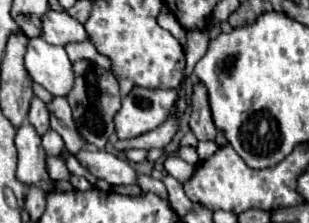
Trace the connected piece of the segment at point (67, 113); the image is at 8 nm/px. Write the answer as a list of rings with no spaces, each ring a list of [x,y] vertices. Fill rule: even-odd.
[[[54,96],[52,102],[46,104],[50,112],[50,128],[56,130],[62,138],[70,154],[76,154],[82,150],[84,142],[80,142],[80,134],[76,134],[76,124],[72,122],[72,110],[64,96]]]

